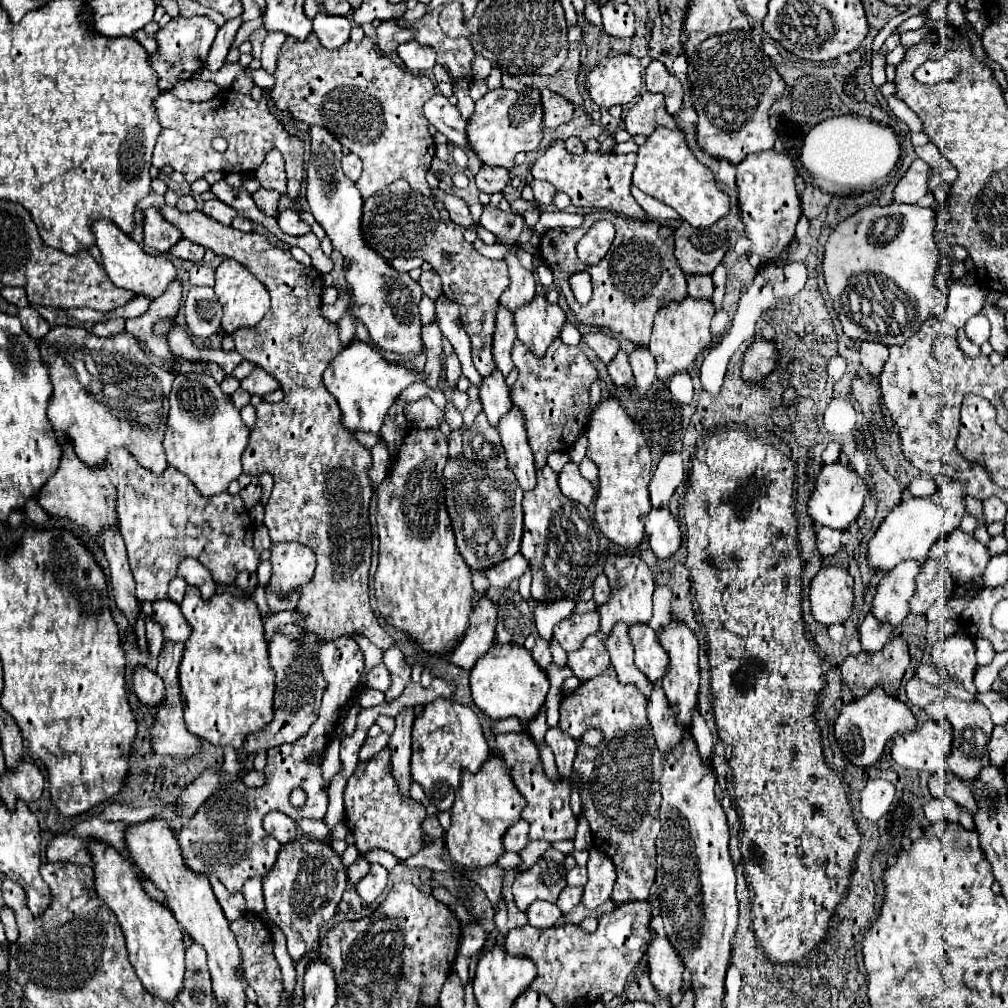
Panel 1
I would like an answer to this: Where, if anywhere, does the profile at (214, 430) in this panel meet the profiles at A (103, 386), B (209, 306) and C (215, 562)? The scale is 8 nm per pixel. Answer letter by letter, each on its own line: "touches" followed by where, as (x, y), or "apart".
A: touches (166, 422)
B: apart
C: touches (193, 483)

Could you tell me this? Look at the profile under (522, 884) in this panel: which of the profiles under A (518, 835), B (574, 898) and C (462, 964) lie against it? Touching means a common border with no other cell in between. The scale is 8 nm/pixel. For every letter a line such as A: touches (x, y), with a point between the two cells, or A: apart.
A: apart
B: touches (559, 893)
C: apart

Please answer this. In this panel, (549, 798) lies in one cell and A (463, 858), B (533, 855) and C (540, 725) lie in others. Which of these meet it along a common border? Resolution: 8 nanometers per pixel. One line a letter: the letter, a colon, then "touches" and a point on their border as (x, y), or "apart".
A: touches (512, 782)
B: touches (540, 839)
C: touches (532, 739)

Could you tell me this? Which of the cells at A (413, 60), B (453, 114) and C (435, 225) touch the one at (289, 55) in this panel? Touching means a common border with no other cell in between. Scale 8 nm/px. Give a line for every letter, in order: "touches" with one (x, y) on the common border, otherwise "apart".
A: touches (417, 71)
B: touches (423, 105)
C: touches (409, 186)

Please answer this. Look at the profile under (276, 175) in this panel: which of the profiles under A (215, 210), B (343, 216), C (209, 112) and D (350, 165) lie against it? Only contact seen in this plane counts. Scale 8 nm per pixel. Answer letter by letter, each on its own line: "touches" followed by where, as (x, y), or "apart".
A: apart
B: apart
C: touches (283, 160)
D: apart

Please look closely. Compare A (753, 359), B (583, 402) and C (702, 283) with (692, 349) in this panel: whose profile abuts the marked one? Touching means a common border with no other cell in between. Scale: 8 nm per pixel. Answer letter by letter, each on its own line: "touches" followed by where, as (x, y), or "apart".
A: apart
B: apart
C: touches (697, 298)

